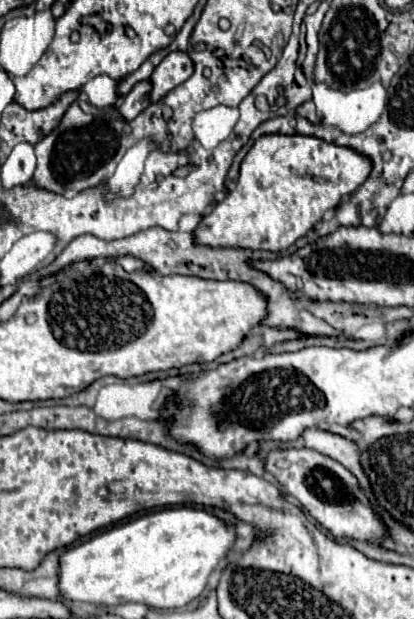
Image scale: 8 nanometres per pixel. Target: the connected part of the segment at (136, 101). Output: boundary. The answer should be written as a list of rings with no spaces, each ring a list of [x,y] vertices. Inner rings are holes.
[[[139,82],[139,84],[135,84],[135,88],[127,96],[123,96],[117,112],[125,120],[133,120],[137,114],[141,114],[151,104],[149,102],[149,92],[151,92],[151,82]]]

